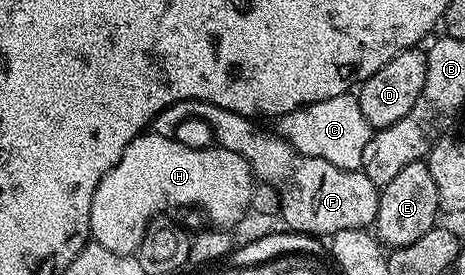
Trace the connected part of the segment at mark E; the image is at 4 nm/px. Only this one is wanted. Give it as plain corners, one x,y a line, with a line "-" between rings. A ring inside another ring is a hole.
428,161
407,164
395,175
391,184
380,187
377,195
377,220
375,233
377,241
386,248
415,244
423,232
432,230
438,221
437,210
441,206
435,180
431,180
-
437,218
437,219
436,219

